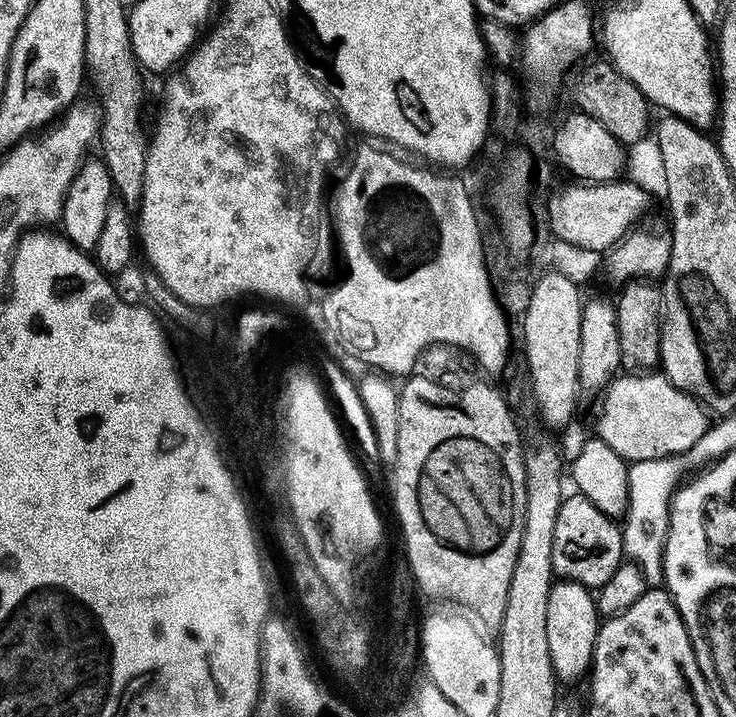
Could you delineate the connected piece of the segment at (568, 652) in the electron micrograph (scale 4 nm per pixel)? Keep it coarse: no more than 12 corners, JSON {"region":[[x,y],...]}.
{"region":[[555,581],[546,638],[561,681],[591,669],[597,601]]}

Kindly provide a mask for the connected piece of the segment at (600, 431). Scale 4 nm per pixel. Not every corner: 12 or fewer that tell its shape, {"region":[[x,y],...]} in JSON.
{"region":[[656,370],[617,375],[595,435],[627,462],[682,455],[704,405]]}

